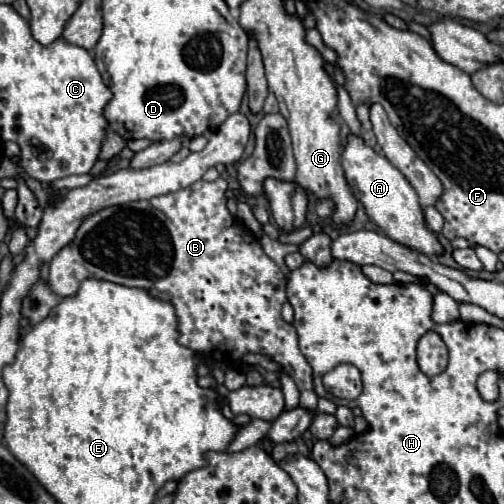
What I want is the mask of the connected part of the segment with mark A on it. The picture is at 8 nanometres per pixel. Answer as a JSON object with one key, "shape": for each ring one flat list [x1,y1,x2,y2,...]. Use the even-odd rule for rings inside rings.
{"shape":[[351,134,341,158,343,158,343,170,349,182,349,188,353,190,355,198,363,204,367,216,375,222,375,226,379,226,389,238,393,238,395,242,403,244,409,250,417,250,429,256,431,254,441,256,445,252,435,232,429,230,425,224,425,214,419,204,417,192,407,182,407,178,385,156,365,146,359,136]]}

